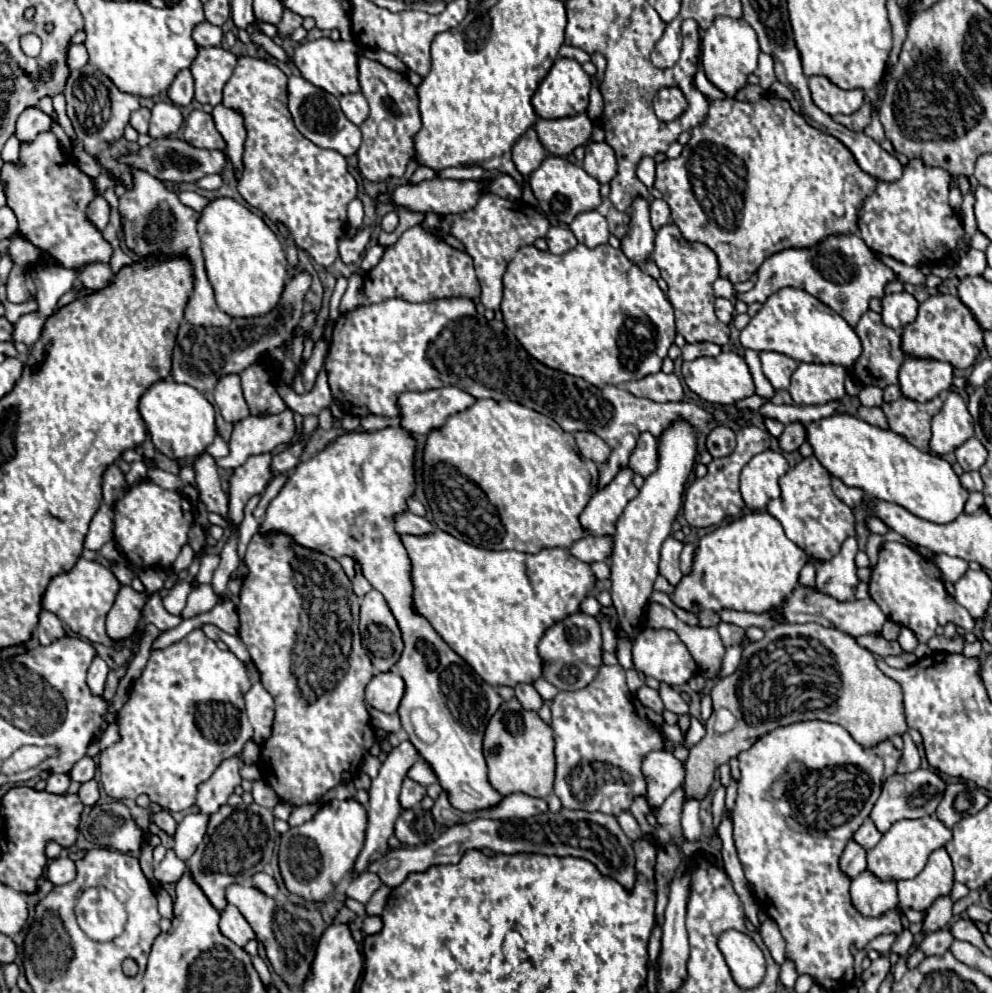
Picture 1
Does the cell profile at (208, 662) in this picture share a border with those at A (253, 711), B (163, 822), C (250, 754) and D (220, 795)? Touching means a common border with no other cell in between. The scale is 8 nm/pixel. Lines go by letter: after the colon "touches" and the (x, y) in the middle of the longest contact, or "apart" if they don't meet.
A: touches (246, 712)
B: touches (162, 807)
C: touches (243, 746)
D: touches (212, 775)

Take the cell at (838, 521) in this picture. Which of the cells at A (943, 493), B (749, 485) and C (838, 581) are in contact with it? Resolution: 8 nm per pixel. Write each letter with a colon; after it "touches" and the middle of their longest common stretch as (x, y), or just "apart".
A: touches (821, 465)
B: touches (779, 488)
C: touches (838, 550)

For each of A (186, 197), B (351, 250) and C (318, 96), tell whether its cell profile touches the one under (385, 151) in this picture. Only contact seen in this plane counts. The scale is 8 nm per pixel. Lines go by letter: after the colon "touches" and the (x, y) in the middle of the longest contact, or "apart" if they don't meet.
A: apart
B: apart
C: touches (361, 140)

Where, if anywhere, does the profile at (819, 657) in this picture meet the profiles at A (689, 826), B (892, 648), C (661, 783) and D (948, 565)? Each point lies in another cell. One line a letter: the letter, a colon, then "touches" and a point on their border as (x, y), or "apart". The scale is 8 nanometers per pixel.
A: touches (694, 796)
B: touches (865, 647)
C: touches (684, 774)
D: apart

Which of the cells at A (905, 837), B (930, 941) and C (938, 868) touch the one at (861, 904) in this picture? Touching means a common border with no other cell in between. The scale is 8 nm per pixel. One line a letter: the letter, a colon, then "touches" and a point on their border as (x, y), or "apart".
A: touches (880, 878)
B: apart
C: touches (897, 895)

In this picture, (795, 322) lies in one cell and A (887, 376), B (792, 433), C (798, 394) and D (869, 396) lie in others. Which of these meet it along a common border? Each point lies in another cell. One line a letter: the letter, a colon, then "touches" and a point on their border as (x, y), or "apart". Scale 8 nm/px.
A: touches (861, 348)
B: apart
C: touches (825, 364)
D: apart

